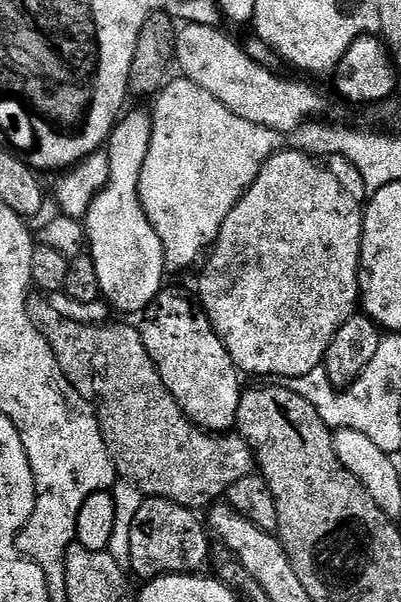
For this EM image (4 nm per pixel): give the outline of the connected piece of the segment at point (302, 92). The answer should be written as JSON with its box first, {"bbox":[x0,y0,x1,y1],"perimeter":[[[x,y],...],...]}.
{"bbox":[174,23,324,134],"perimeter":[[[185,23],[175,33],[174,64],[180,67],[179,75],[202,86],[206,94],[214,94],[238,118],[266,126],[281,134],[294,134],[303,128],[324,108],[324,100],[308,84],[296,80],[283,80],[275,76],[271,67],[254,62],[243,47],[240,48],[223,32],[220,26],[202,26]]]}

